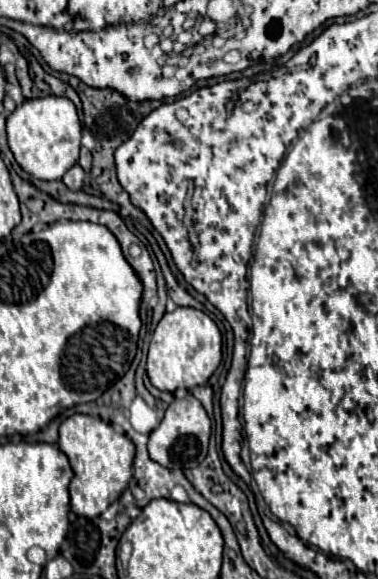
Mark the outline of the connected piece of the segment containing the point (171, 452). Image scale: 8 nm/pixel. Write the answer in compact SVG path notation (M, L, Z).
M188 394L184 398L176 398L168 406L160 426L150 432L148 452L150 452L150 458L160 466L188 470L198 466L206 458L208 440L210 440L210 418L202 408L202 404L192 394Z

